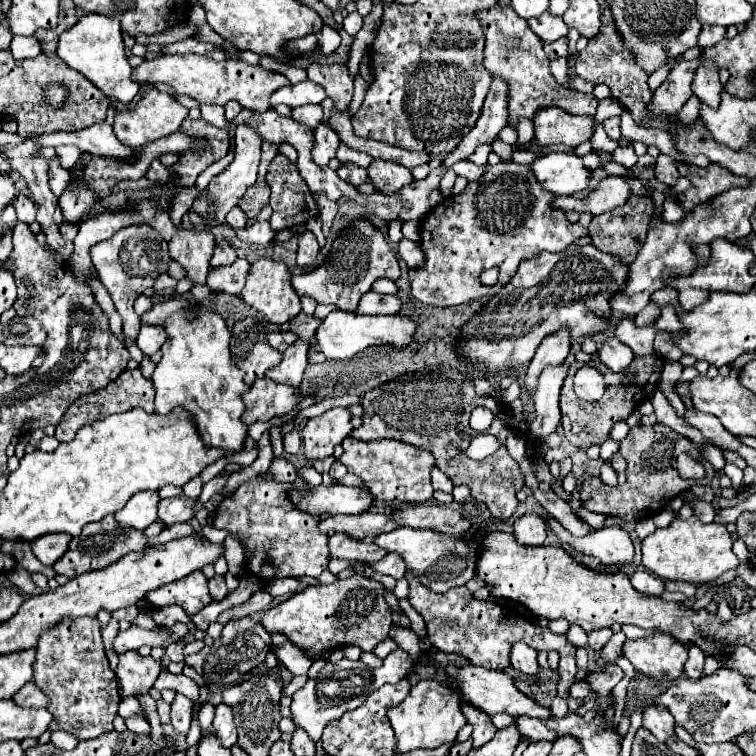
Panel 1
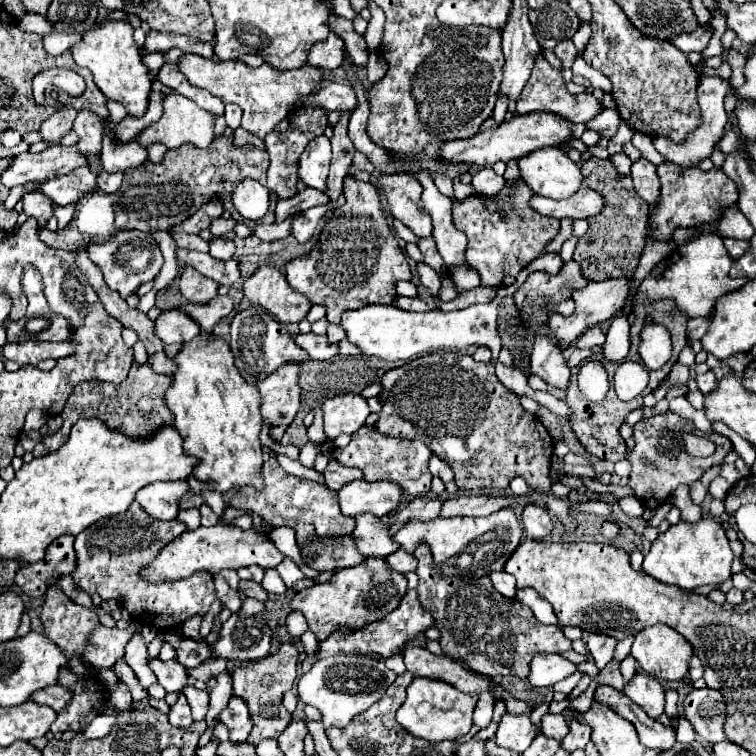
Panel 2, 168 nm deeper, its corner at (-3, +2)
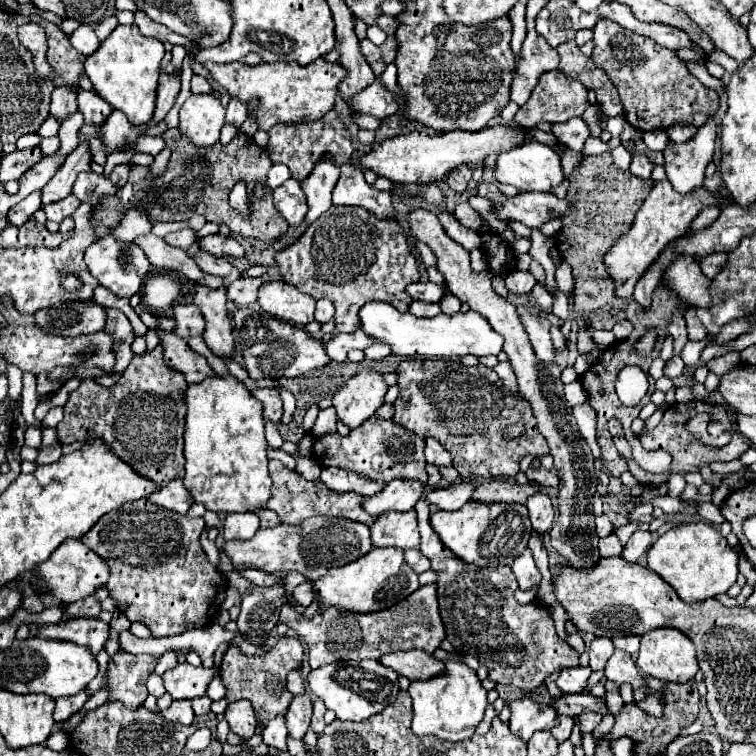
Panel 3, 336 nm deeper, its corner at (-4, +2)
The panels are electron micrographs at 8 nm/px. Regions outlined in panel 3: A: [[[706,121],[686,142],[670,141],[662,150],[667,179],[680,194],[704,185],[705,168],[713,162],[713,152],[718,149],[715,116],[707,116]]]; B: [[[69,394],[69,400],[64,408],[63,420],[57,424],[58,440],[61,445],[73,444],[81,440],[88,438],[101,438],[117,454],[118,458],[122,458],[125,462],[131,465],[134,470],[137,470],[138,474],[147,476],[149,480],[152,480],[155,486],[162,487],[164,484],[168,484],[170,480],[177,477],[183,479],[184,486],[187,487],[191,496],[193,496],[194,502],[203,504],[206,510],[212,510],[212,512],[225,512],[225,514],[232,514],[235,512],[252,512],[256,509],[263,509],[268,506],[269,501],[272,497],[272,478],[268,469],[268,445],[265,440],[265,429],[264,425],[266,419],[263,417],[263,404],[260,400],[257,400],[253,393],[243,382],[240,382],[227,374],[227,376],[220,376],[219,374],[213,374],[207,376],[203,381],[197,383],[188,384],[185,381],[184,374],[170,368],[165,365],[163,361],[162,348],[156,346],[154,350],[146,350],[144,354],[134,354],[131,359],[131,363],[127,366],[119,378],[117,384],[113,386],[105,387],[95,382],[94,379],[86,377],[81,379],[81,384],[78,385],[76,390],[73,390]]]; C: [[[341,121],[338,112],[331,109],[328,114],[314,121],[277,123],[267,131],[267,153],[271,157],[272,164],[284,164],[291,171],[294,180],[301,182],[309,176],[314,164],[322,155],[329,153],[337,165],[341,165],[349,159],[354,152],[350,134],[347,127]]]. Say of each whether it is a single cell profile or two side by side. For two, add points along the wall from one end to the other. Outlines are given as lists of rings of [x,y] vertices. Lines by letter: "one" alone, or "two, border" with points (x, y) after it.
A: one
B: two, border (188, 384), (183, 392), (185, 407), (182, 433), (183, 478)
C: one

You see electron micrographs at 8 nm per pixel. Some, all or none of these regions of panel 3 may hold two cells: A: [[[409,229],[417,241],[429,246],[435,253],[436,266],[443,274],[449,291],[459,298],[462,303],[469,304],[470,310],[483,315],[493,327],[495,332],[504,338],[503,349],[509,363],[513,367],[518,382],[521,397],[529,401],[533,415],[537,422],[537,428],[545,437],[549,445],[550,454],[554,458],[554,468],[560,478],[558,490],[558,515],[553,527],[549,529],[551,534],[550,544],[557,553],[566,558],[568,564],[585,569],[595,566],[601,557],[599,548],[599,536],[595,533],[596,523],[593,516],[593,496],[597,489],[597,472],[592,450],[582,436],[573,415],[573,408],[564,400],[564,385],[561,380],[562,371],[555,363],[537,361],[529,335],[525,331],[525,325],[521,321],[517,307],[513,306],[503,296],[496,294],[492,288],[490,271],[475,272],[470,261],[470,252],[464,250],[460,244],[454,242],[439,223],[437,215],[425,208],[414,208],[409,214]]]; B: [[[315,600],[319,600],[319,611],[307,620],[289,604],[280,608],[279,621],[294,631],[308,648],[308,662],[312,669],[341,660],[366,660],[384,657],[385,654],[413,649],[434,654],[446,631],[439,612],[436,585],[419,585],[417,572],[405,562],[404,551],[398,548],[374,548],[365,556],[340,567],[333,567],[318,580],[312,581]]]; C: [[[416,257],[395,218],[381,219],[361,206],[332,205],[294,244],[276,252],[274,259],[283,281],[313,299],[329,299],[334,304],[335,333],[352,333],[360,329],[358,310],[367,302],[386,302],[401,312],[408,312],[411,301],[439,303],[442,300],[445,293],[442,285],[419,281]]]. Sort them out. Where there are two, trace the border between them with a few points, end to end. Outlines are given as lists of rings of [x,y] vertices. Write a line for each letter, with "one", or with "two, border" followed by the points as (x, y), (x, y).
A: one
B: two, border (420, 587), (417, 587), (386, 609), (378, 611), (358, 613), (330, 608), (318, 612)
C: two, border (418, 281), (413, 281), (405, 288), (405, 292), (412, 300)

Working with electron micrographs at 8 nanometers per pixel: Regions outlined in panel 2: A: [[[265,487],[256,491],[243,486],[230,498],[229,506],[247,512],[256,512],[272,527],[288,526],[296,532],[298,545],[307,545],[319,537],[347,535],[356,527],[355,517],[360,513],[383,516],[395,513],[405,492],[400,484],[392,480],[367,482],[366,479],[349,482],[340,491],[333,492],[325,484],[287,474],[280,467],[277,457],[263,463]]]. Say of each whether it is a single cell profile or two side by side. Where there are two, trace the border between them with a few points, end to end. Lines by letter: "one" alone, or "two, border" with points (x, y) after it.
A: two, border (337, 492), (336, 496), (340, 509), (346, 515), (354, 517)

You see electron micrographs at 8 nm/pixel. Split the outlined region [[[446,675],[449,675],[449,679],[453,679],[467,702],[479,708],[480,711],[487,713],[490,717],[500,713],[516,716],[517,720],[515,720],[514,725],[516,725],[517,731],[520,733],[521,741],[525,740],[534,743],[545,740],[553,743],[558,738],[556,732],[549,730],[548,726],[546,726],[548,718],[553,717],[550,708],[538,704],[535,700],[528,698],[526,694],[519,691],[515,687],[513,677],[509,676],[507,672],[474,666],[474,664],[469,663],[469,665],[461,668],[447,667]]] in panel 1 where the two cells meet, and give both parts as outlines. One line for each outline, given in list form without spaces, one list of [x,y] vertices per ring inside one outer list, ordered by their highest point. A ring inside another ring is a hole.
[[[469,663],[469,665],[462,666],[461,668],[447,667],[446,675],[449,675],[449,679],[453,679],[467,702],[479,708],[480,711],[487,713],[490,717],[500,713],[510,714],[514,717],[521,715],[531,716],[546,721],[548,718],[553,717],[550,708],[538,704],[535,700],[528,698],[526,694],[519,691],[518,688],[515,687],[513,677],[509,676],[507,672],[474,666],[474,664]]]
[[[518,716],[515,720],[518,733],[520,733],[520,740],[534,743],[537,741],[551,741],[556,740],[557,734],[553,730],[549,730],[546,726],[546,720],[540,720],[540,718],[533,718],[531,716]]]

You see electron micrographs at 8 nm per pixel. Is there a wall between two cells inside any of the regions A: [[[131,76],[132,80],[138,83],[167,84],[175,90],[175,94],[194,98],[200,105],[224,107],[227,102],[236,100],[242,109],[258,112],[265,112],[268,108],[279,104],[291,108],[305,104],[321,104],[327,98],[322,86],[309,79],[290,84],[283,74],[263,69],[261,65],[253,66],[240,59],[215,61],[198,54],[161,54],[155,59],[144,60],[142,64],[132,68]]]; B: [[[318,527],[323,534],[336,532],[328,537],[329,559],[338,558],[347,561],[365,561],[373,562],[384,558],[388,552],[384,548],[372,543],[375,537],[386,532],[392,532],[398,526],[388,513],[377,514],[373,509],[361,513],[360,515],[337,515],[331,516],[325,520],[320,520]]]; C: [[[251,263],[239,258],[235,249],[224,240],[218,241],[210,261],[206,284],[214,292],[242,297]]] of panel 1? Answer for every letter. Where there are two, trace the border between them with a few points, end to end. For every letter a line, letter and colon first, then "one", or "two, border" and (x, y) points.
A: two, border (289, 84), (287, 83), (271, 93), (268, 98), (270, 106)
B: two, border (336, 533), (343, 532), (352, 539), (371, 541)
C: two, border (238, 259), (235, 259), (229, 265), (210, 267)

